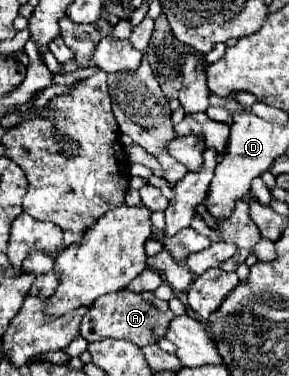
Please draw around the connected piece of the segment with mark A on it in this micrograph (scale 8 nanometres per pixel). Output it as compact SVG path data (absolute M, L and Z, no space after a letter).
M128 288L118 290L116 294L104 294L96 298L96 302L88 308L80 324L80 336L88 342L96 342L102 338L122 338L130 340L138 346L146 346L164 338L168 322L174 318L168 302L154 296L154 292L132 292Z

